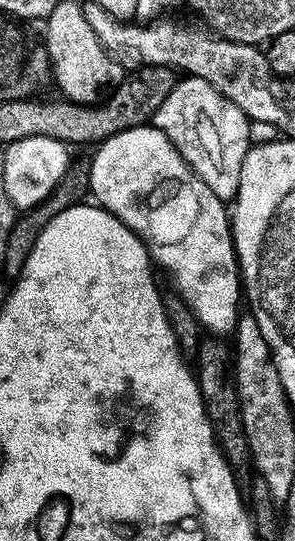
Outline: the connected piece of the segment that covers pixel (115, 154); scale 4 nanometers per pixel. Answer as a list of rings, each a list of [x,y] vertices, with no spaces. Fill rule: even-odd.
[[[152,124],[112,134],[96,150],[97,155],[89,162],[89,194],[92,201],[107,213],[114,214],[140,238],[150,259],[173,277],[172,285],[208,333],[232,335],[241,317],[241,306],[243,310],[243,283],[239,259],[233,247],[231,214],[226,203],[217,198],[215,192],[203,184],[203,180],[199,180],[171,140],[167,140],[162,130]]]

